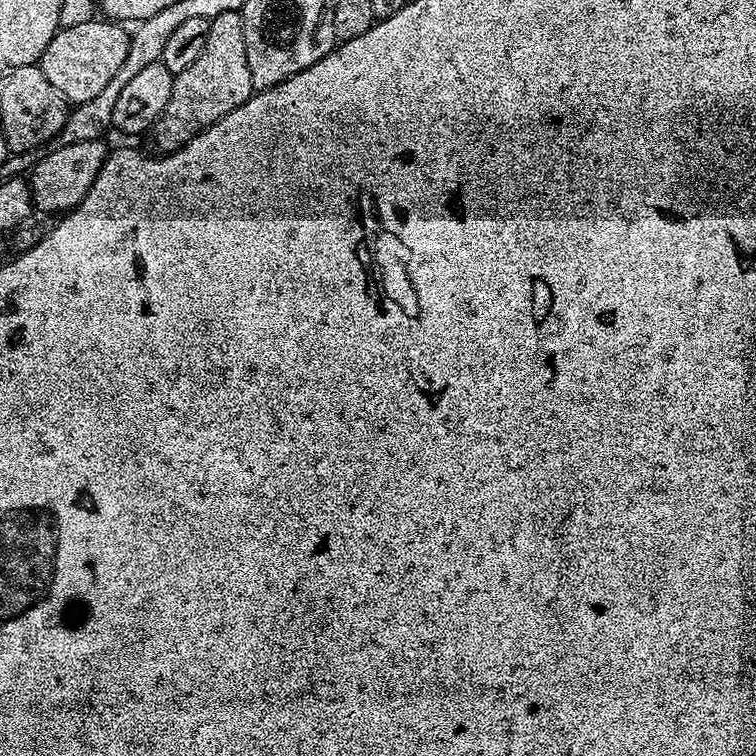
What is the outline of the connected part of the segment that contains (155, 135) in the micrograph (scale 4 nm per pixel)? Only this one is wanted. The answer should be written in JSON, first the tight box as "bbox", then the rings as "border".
{"bbox":[151,12,254,154],"border":[[[223,12],[210,20],[210,35],[202,54],[186,70],[172,78],[170,102],[151,126],[151,151],[156,154],[177,152],[198,133],[221,120],[230,110],[242,106],[254,94],[250,82],[250,62],[246,62],[246,34],[239,12]]]}

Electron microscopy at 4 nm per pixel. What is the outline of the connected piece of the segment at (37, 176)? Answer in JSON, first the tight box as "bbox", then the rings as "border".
{"bbox":[27,139,109,214],"border":[[[99,139],[90,142],[60,144],[53,152],[48,152],[45,156],[41,155],[27,177],[32,191],[33,209],[37,213],[67,214],[79,206],[82,198],[86,198],[90,186],[94,186],[94,178],[98,178],[98,170],[102,170],[104,159],[109,154],[109,145],[106,146],[104,143],[103,139]]]}

